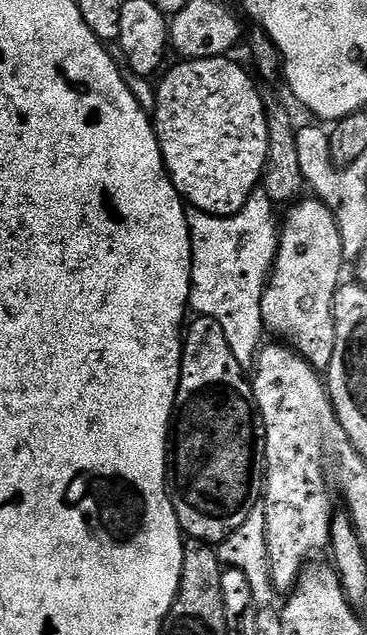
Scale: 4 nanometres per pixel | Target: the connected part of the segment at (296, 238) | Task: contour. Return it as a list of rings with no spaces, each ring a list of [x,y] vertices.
[[[304,197],[299,201],[293,202],[287,208],[288,216],[283,216],[282,226],[280,228],[280,248],[276,254],[276,263],[272,267],[272,273],[268,276],[267,284],[264,288],[264,296],[260,304],[262,305],[262,321],[264,322],[265,332],[269,336],[277,335],[277,340],[283,341],[287,346],[291,347],[297,355],[301,355],[305,361],[312,366],[315,371],[321,373],[327,372],[330,361],[334,361],[334,341],[336,340],[336,322],[334,321],[334,297],[336,291],[342,285],[340,274],[344,271],[346,260],[342,253],[342,237],[338,237],[338,221],[334,221],[334,213],[330,213],[330,209],[326,209],[326,205],[322,200],[315,197]]]

